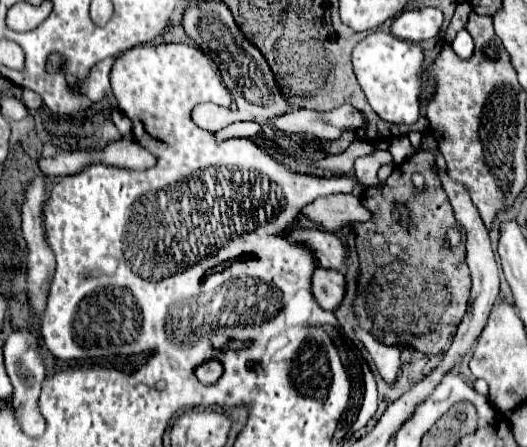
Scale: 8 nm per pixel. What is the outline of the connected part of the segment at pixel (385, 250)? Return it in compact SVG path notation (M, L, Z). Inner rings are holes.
M414 163L414 173L422 173L426 177L426 187L422 191L414 189L410 179L404 177L402 185L392 199L362 199L362 205L372 213L370 221L350 223L356 235L358 249L358 287L352 303L352 311L362 329L366 329L374 339L384 343L386 347L414 347L426 355L440 355L448 351L456 329L468 309L470 299L470 271L466 265L466 247L458 245L454 249L446 249L444 235L450 225L456 225L456 217L452 213L452 205L448 201L446 191L442 189L440 177L434 173L432 163ZM394 199L402 199L412 209L412 227L410 231L402 229L398 221L392 217L390 209L396 203Z

